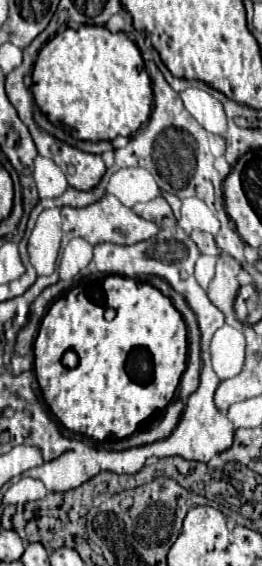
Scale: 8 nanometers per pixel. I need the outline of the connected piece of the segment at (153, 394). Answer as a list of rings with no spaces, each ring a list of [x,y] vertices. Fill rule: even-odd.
[[[108,275],[102,281],[88,281],[88,293],[78,285],[52,303],[34,343],[34,373],[46,405],[66,429],[96,441],[110,441],[130,437],[142,421],[168,407],[186,369],[186,355],[186,325],[172,301],[150,283]],[[66,351],[78,355],[76,369],[62,365]]]

